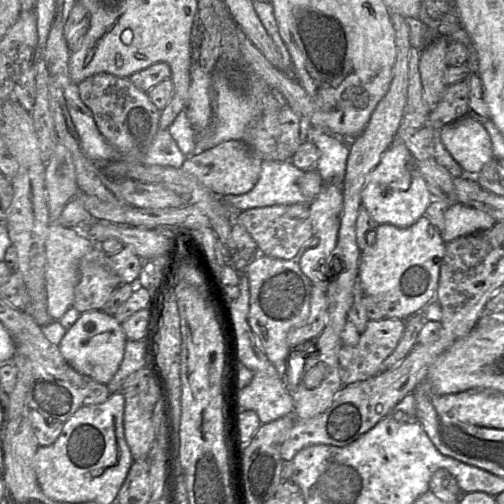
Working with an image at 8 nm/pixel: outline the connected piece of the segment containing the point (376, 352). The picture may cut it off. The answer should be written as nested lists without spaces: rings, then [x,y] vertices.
[[[384,318],[382,320],[369,320],[359,342],[354,346],[342,345],[339,350],[339,373],[343,386],[373,377],[380,371],[383,361],[397,347],[406,327],[403,319]]]

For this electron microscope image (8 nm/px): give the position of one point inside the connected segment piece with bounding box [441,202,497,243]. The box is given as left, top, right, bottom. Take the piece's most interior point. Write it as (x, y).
(460, 219)

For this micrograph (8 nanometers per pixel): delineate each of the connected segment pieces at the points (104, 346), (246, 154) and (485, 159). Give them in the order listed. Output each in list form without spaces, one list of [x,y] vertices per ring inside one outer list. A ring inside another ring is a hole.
[[[102,310],[81,313],[77,321],[66,331],[58,347],[65,360],[79,373],[107,385],[124,356],[127,337],[114,316]]]
[[[229,140],[219,145],[188,156],[180,167],[184,172],[195,176],[216,196],[242,195],[249,192],[257,183],[263,160],[243,141]]]
[[[467,115],[446,126],[439,131],[440,140],[453,159],[469,175],[477,175],[483,166],[494,159],[492,144],[488,132],[483,125]]]

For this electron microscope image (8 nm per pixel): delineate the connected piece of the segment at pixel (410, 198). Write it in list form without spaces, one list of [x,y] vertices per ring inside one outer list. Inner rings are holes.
[[[405,112],[392,144],[368,176],[361,193],[361,204],[377,224],[392,224],[399,228],[409,227],[425,214],[432,201],[433,197],[416,166],[416,159],[410,154],[403,141],[404,129],[420,129],[427,124],[426,116]]]

